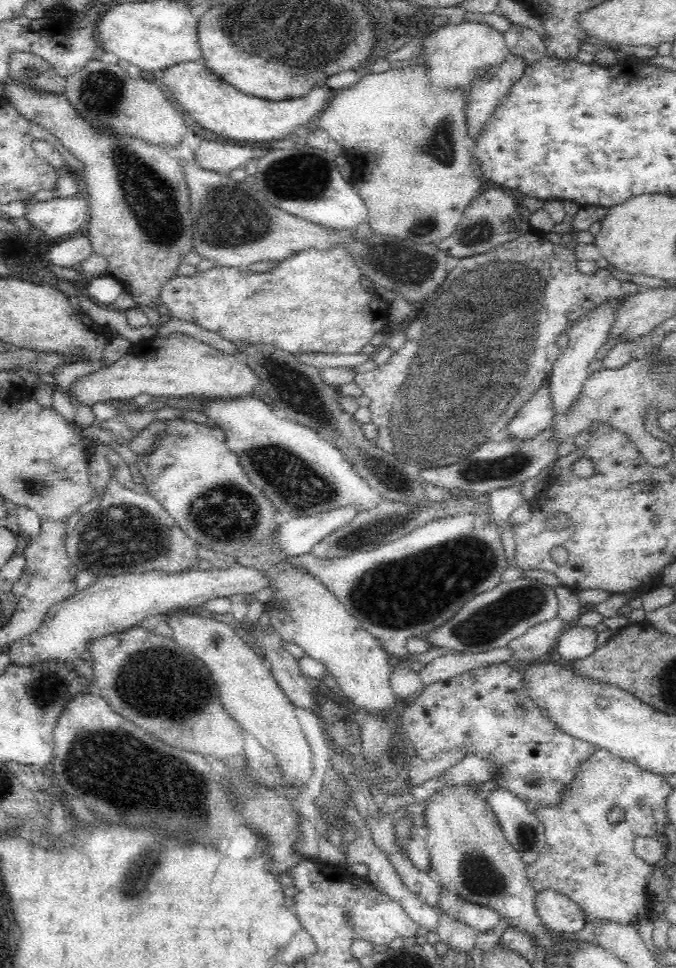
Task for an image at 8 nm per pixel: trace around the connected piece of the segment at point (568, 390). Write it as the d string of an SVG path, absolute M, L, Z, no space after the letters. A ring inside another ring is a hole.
M612 299L604 306L598 306L596 310L592 310L588 314L588 318L582 318L580 322L576 322L574 326L568 328L566 336L570 338L568 347L564 349L560 357L553 364L553 368L548 376L550 391L550 407L554 414L564 413L578 398L582 391L585 379L588 377L588 364L595 360L595 354L599 348L605 344L609 334L609 328L613 324L613 315L620 307L618 299Z

